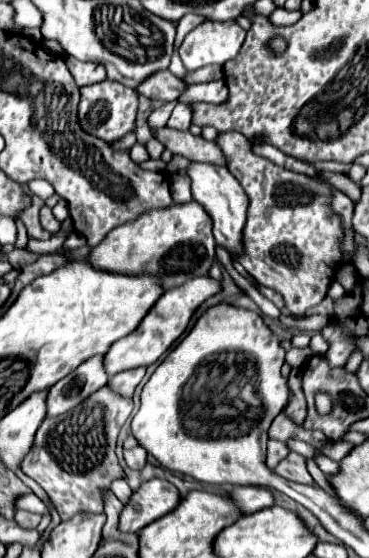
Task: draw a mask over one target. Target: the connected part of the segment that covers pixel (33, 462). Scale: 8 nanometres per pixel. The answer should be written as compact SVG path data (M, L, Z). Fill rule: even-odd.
M104 385L74 407L74 411L46 417L38 427L20 469L44 487L62 521L68 521L80 511L104 511L102 489L110 489L114 479L122 479L122 467L116 457L116 437L132 409L132 397L120 397L110 385Z

